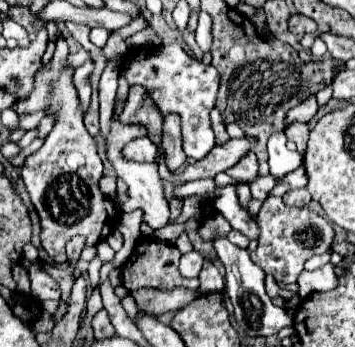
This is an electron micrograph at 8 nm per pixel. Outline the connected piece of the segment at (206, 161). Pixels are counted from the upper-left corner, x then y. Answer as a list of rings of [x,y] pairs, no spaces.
[[[231,138],[229,142],[215,146],[209,156],[205,156],[203,160],[189,164],[185,168],[185,172],[179,176],[181,182],[189,182],[189,180],[199,180],[199,178],[213,178],[219,172],[225,172],[227,168],[231,168],[233,164],[237,164],[255,144],[255,138]]]

